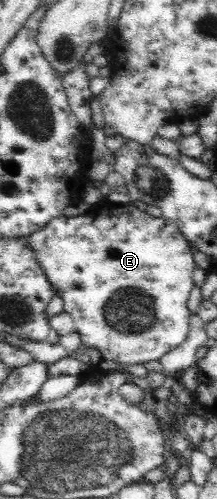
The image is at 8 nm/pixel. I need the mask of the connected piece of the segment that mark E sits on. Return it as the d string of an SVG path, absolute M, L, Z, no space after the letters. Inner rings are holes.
M110 202L97 204L93 206L84 215L78 215L67 218L65 215L60 215L51 218L50 222L46 222L40 230L29 235L26 239L28 246L34 251L38 264L46 273L49 283L55 292L61 292L62 300L64 301L63 310L69 312L75 322L75 332L80 334L80 340L84 345L84 350L94 349L100 353L101 362L118 363L121 367L129 365L145 365L148 362L160 361L160 358L173 348L180 346L181 342L189 333L189 318L191 313L188 311L187 300L190 290L194 286L192 281L192 272L197 267L195 263L195 253L190 250L186 237L180 232L178 225L171 220L162 217L153 217L148 215L146 211L140 211L131 202L124 204L114 204Z

